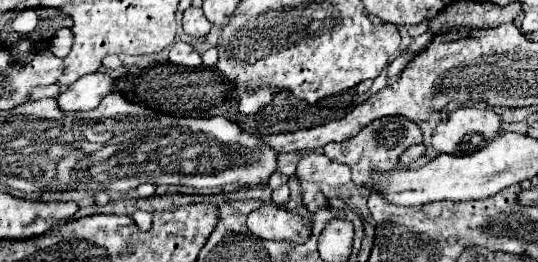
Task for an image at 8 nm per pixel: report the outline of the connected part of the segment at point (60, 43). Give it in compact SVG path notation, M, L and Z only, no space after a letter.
M61 29L55 37L53 37L53 41L51 41L51 53L53 55L57 55L57 57L67 57L69 55L69 51L71 51L71 31L69 29Z

